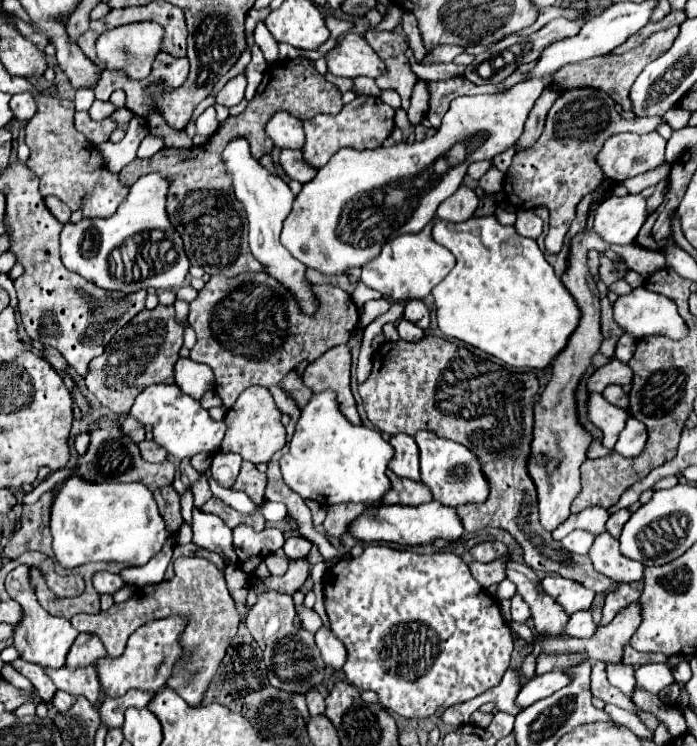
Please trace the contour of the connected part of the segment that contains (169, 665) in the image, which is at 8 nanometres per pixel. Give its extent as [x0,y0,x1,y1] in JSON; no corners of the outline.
[97,616,187,696]

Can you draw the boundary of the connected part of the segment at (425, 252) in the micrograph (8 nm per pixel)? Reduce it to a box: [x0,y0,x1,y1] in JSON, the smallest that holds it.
[361,220,455,302]

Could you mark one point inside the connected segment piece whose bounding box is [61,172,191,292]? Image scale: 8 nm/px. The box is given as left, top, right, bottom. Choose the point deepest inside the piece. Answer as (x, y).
(86, 247)

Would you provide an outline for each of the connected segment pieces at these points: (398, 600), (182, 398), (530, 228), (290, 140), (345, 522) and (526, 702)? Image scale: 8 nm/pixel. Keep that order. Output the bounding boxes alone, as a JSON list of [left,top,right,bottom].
[[323,544,513,718],[131,384,225,460],[515,210,541,238],[267,112,305,150],[323,504,371,538],[517,672,571,708]]

